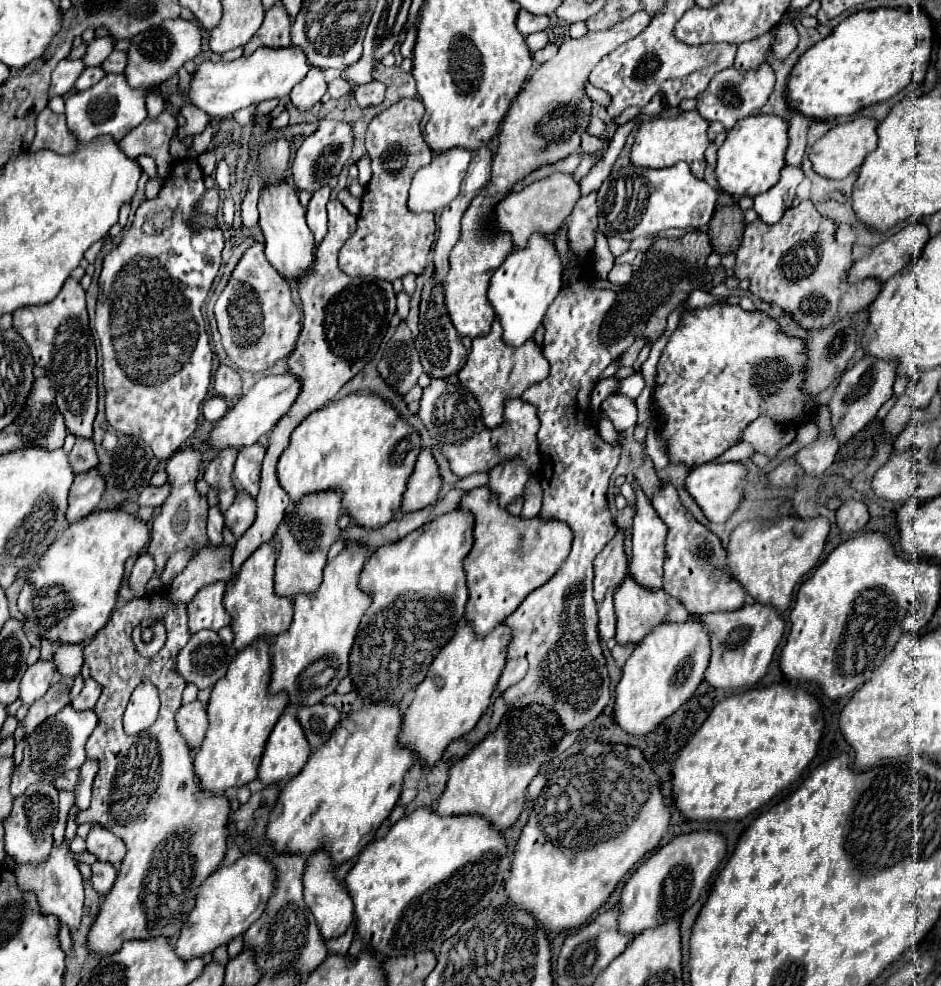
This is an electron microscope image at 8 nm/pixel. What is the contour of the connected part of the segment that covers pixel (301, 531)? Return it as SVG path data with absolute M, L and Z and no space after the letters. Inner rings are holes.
M337 490L309 494L295 508L295 516L285 516L275 534L281 542L281 552L275 566L275 594L283 598L311 594L321 586L327 552L339 534L337 518L341 516L341 494Z

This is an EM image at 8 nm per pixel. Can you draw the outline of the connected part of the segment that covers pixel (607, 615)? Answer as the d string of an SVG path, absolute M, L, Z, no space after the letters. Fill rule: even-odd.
M609 590L603 604L599 606L599 638L611 640L615 636L615 614L613 614L613 592Z

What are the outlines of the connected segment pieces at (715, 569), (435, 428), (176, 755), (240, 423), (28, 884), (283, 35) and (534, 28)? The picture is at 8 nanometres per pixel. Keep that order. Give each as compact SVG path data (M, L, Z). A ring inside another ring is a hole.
M661 484L661 490L653 498L653 508L659 518L667 524L667 558L665 558L665 578L663 590L679 598L691 614L707 612L731 612L739 610L745 600L745 590L723 572L725 550L719 538L699 524L679 502L679 494L671 484Z
M457 376L439 378L439 380L431 380L429 388L423 390L417 416L423 422L423 426L429 430L429 434L441 446L441 454L449 460L451 472L457 478L465 478L473 472L489 472L497 464L511 460L511 458L525 460L525 466L529 472L535 472L537 466L541 464L541 454L537 448L539 418L537 418L535 408L519 398L507 400L505 424L489 430L481 424L479 404L467 392L467 388L461 386L459 378Z
M149 594L145 598L137 598L131 602L119 600L115 610L109 616L109 622L93 636L89 644L85 644L85 650L83 650L85 664L91 670L91 678L101 684L103 692L99 702L93 708L99 718L99 724L87 742L87 758L97 760L99 772L93 782L91 806L87 810L79 810L75 822L99 824L111 830L115 836L119 836L127 846L127 854L119 866L117 880L111 892L105 896L101 910L87 934L87 948L95 954L115 954L127 940L177 936L195 904L195 898L193 898L195 890L203 884L207 876L211 876L217 870L227 850L229 802L225 796L207 796L199 790L197 778L193 772L191 750L175 726L175 712L177 712L177 706L181 706L181 694L185 690L185 682L183 678L179 678L175 664L177 664L177 654L187 644L189 636L191 634L187 626L187 606L185 604L169 606L165 594ZM147 620L163 620L167 628L167 642L153 658L139 656L131 640L133 628L145 624ZM141 682L151 682L159 688L159 700L161 700L159 718L153 726L139 732L137 736L127 736L121 724L121 716L129 702L131 692Z
M291 374L261 378L247 394L243 394L237 400L237 404L231 408L231 412L227 412L217 422L217 426L205 438L205 444L215 452L221 452L225 448L235 448L237 450L237 448L255 444L259 440L259 436L271 432L271 428L277 424L277 420L293 406L295 398L299 396L299 390L301 390L301 384Z
M63 842L61 846L55 846L51 856L45 864L39 866L17 866L15 878L19 882L21 890L31 890L35 898L39 898L39 912L51 914L51 910L77 910L77 924L83 914L83 878L81 872L71 856L69 846Z
M277 2L269 12L265 12L265 20L257 34L245 44L243 56L251 56L257 48L287 48L291 46L289 40L291 20L281 2Z
M521 10L519 16L517 16L517 28L523 36L547 30L549 26L551 26L549 16L535 16L535 14L529 14L527 10Z

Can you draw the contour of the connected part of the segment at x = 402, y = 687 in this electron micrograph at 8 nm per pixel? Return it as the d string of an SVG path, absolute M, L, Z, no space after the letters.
M453 510L445 516L431 520L427 526L407 534L401 542L377 548L365 562L359 588L371 596L371 608L365 612L349 658L349 676L353 680L353 690L365 702L389 702L399 706L407 692L415 690L429 664L441 652L441 648L453 638L457 624L465 614L467 604L467 584L463 558L473 546L473 518L463 510Z

